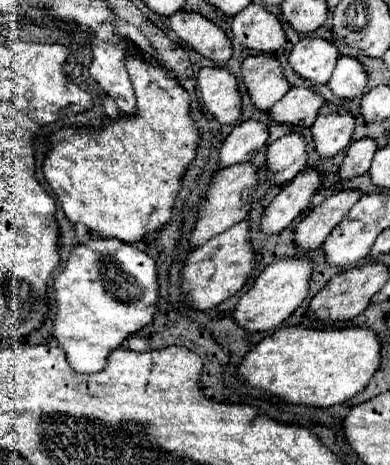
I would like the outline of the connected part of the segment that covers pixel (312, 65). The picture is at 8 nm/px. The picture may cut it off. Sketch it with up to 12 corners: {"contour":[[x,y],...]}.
{"contour":[[302,38],[290,52],[292,70],[310,86],[330,80],[338,50]]}

